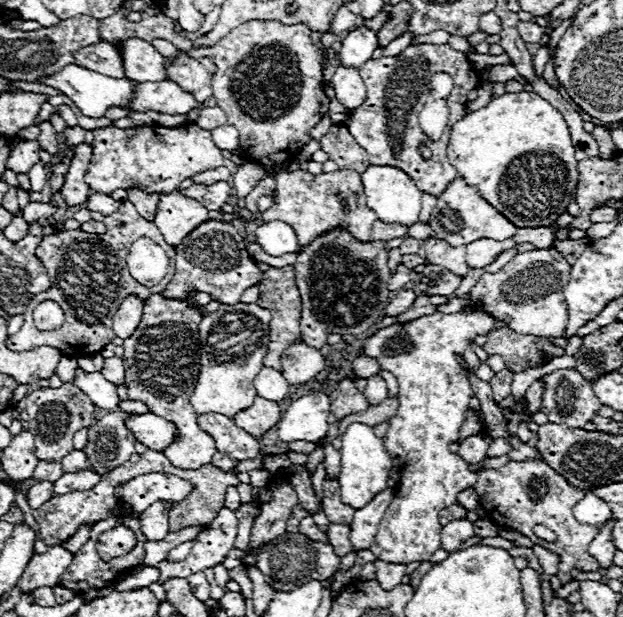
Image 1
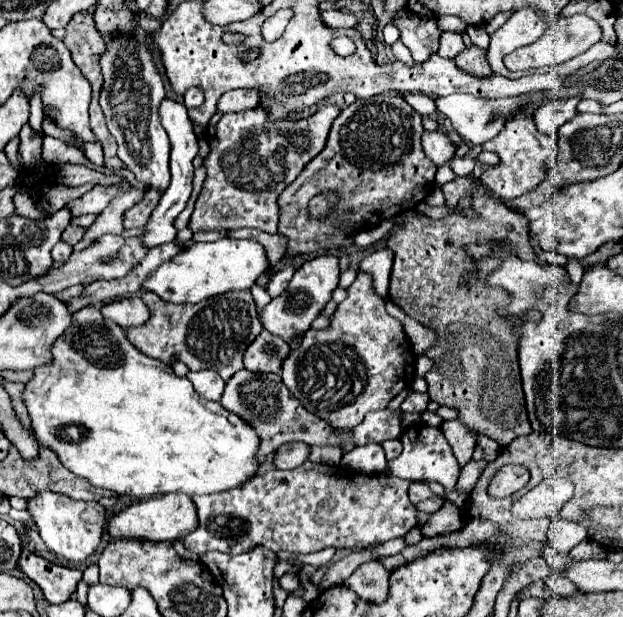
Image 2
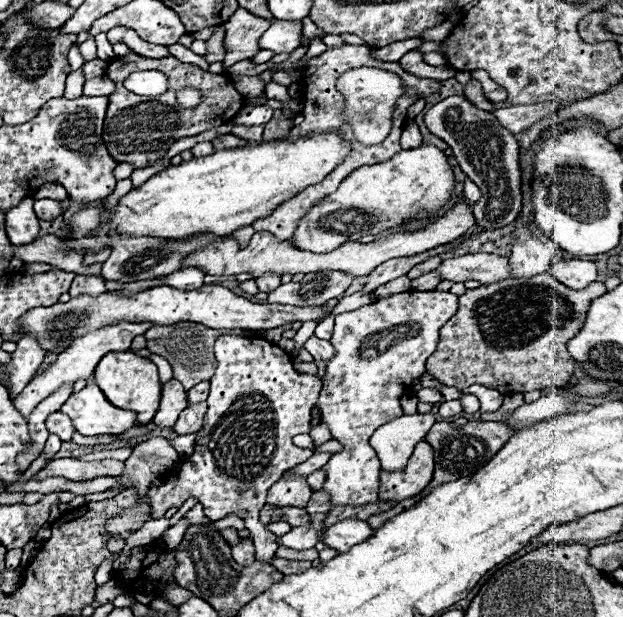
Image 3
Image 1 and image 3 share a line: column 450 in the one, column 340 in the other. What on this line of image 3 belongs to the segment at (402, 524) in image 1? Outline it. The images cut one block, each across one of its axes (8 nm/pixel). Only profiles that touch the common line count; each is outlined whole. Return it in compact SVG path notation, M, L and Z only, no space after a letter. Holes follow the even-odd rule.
M408 290L402 294L392 294L388 298L378 298L368 306L336 316L334 336L330 340L332 346L336 348L336 358L332 358L332 362L326 366L326 380L318 398L322 422L330 428L334 440L338 440L344 446L344 450L336 452L324 466L326 482L322 490L332 494L334 506L346 506L346 504L358 506L378 500L380 464L376 464L376 452L368 446L368 440L374 434L374 430L380 428L384 422L390 422L392 418L404 414L400 408L400 396L408 392L414 378L426 372L426 360L436 350L438 344L438 332L444 326L444 322L448 322L456 314L456 308L458 308L458 296L450 292Z

